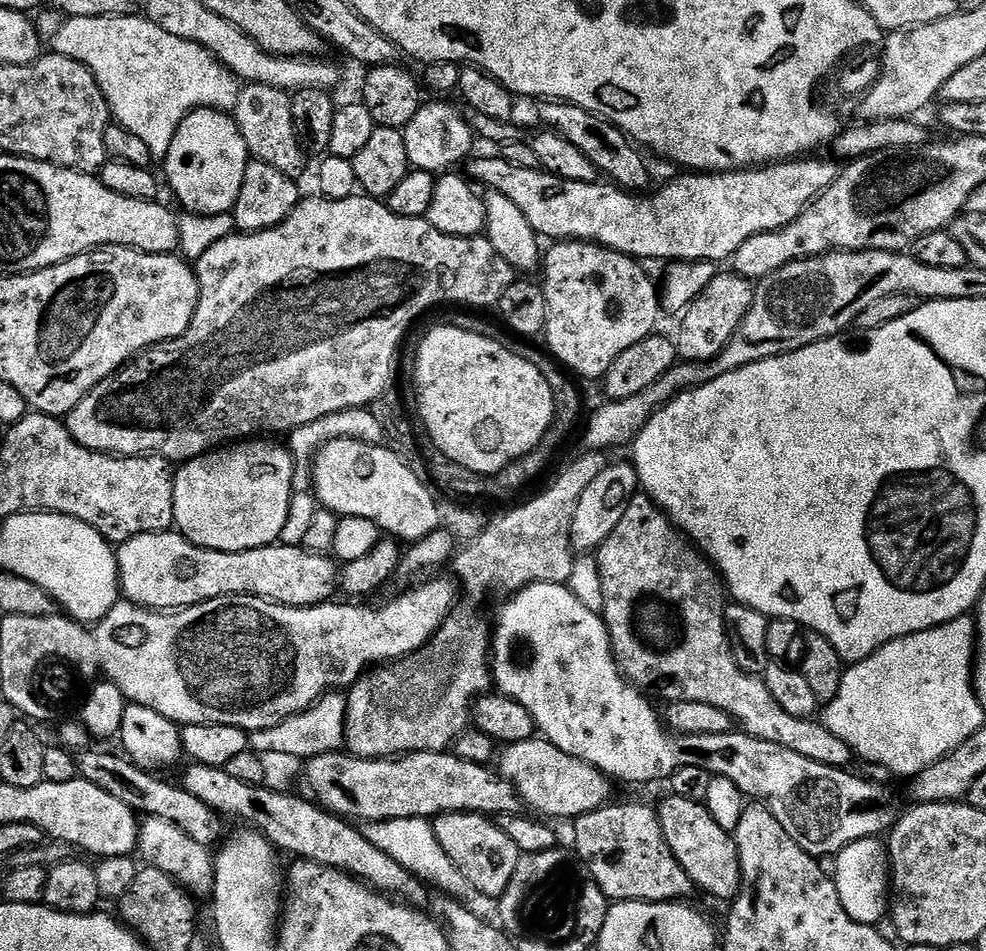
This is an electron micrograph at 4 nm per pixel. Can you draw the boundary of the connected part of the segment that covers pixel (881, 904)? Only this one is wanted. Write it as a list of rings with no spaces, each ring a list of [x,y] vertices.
[[[867,836],[848,844],[836,857],[835,893],[837,901],[850,918],[875,925],[885,917],[890,902],[891,860],[887,845],[877,837]]]

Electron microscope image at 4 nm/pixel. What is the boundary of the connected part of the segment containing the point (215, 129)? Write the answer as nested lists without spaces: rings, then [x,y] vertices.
[[[193,108],[191,114],[189,114],[188,117],[182,122],[182,126],[178,126],[178,130],[174,134],[174,142],[170,142],[170,150],[168,151],[168,153],[166,154],[166,158],[162,162],[162,168],[164,168],[164,176],[165,176],[165,177],[163,176],[163,179],[166,181],[166,184],[167,184],[166,179],[168,179],[168,184],[170,187],[172,187],[172,192],[174,195],[176,195],[177,202],[180,203],[182,207],[184,207],[183,211],[185,213],[195,214],[198,216],[222,216],[231,213],[232,209],[235,208],[236,203],[238,202],[238,194],[242,190],[242,177],[244,177],[244,175],[246,174],[246,166],[248,165],[249,159],[250,153],[248,147],[246,146],[246,142],[242,138],[242,134],[240,133],[240,127],[236,124],[235,119],[233,119],[233,117],[229,115],[229,113],[219,112],[217,108]]]

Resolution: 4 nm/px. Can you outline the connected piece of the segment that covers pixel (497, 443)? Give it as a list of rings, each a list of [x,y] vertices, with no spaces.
[[[440,324],[437,328],[430,329],[421,338],[420,349],[416,352],[416,396],[420,399],[418,419],[426,426],[428,436],[434,442],[434,446],[438,446],[438,450],[442,450],[442,454],[446,458],[466,466],[466,470],[477,472],[483,476],[493,476],[495,472],[502,471],[506,466],[510,466],[516,460],[521,460],[523,456],[530,454],[540,445],[542,438],[550,430],[552,421],[556,418],[554,394],[550,390],[550,382],[546,382],[546,378],[542,378],[542,370],[538,370],[538,366],[534,366],[534,362],[522,358],[511,347],[507,348],[506,345],[491,340],[492,338],[491,335],[483,332],[472,331],[468,326],[459,328],[456,324]]]

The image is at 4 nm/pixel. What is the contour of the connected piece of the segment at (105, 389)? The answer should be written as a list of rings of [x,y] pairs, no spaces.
[[[319,194],[313,196],[313,200],[301,199],[297,203],[296,209],[278,226],[274,226],[270,230],[262,230],[261,232],[242,232],[237,230],[232,235],[227,236],[222,242],[214,242],[214,246],[203,249],[197,255],[200,257],[194,260],[194,267],[196,269],[196,277],[198,278],[198,286],[200,287],[200,297],[198,298],[198,310],[194,310],[194,318],[190,322],[186,334],[173,340],[167,340],[161,344],[155,344],[153,348],[148,348],[146,351],[141,352],[139,356],[129,360],[115,376],[107,376],[102,382],[98,382],[98,386],[94,386],[94,390],[90,390],[90,394],[86,394],[86,398],[82,398],[82,402],[78,402],[78,406],[74,406],[74,410],[69,412],[66,417],[66,423],[70,434],[81,446],[95,452],[106,452],[110,456],[161,456],[162,459],[169,462],[183,462],[185,460],[193,460],[199,456],[207,456],[209,452],[225,447],[233,442],[243,442],[249,438],[260,438],[265,434],[272,434],[268,432],[289,434],[296,428],[306,426],[310,422],[318,422],[318,418],[326,418],[326,414],[338,414],[340,410],[350,410],[351,408],[368,408],[378,398],[382,398],[384,392],[389,391],[393,387],[392,371],[396,368],[396,351],[399,350],[400,343],[403,342],[404,335],[408,332],[408,327],[423,312],[428,312],[431,308],[438,307],[439,304],[469,304],[472,308],[495,309],[499,305],[502,294],[506,294],[506,286],[510,286],[512,281],[517,279],[518,273],[516,269],[510,266],[510,262],[506,262],[506,258],[502,258],[502,254],[498,254],[494,250],[494,246],[488,241],[487,235],[451,236],[450,234],[442,234],[442,230],[434,227],[428,219],[402,218],[390,211],[387,203],[373,200],[371,196],[363,194],[357,194],[350,198],[342,198],[341,200],[327,200],[325,196]]]

